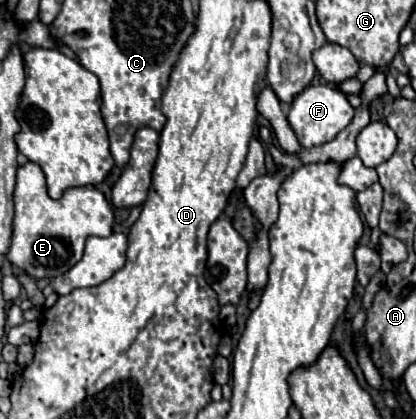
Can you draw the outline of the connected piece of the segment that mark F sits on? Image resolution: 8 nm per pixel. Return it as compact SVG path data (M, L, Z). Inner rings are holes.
M330 84L320 86L308 86L300 94L294 96L290 108L288 108L288 124L292 124L292 130L296 132L296 138L300 140L302 148L320 146L324 142L330 142L336 138L340 130L344 130L354 116L354 108L348 104L346 94L332 88Z

